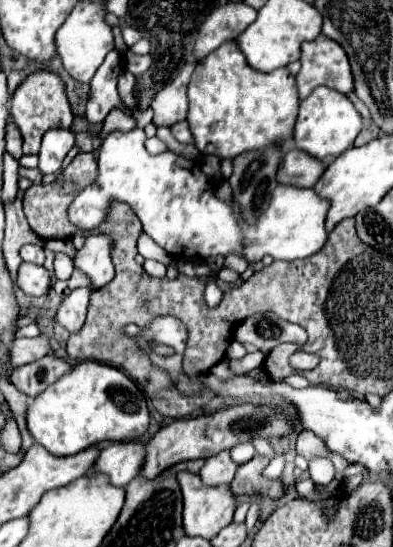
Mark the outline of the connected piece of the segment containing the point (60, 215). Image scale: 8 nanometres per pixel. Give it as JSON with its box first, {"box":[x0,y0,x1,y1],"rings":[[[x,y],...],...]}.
{"box":[25,153,97,241],"rings":[[[79,153],[71,165],[57,177],[57,181],[53,181],[51,185],[35,185],[29,187],[25,191],[25,217],[31,225],[31,229],[45,241],[49,239],[61,239],[67,241],[77,233],[83,233],[81,229],[77,229],[75,225],[69,223],[67,219],[67,205],[73,201],[73,197],[89,183],[93,183],[97,177],[97,161],[93,157],[93,153]]]}

